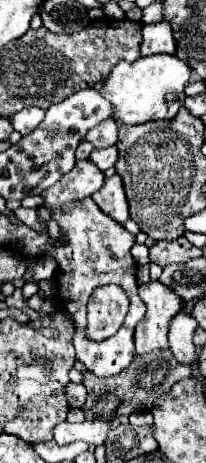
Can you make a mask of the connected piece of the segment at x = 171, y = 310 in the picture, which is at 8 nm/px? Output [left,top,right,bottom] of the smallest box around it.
[135,281,183,355]

